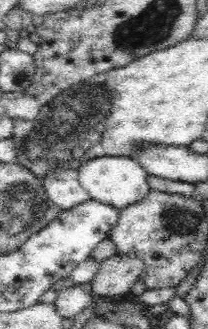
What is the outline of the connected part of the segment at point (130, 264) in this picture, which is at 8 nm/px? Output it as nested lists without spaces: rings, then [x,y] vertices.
[[[118,254],[100,262],[96,276],[89,282],[91,294],[97,299],[101,296],[120,296],[130,294],[130,287],[144,273],[146,263],[138,255]]]

